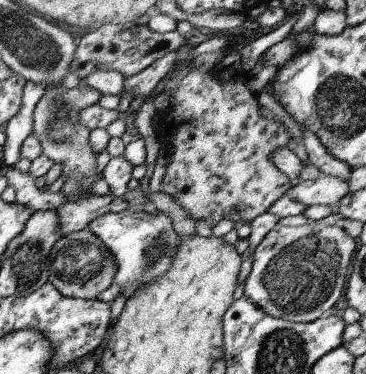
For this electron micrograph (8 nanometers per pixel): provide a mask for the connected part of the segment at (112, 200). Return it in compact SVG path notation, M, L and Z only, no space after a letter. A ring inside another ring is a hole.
M111 193L92 195L67 201L56 209L58 232L64 237L72 233L83 232L90 221L99 215L119 213L127 210L128 204L120 196Z

